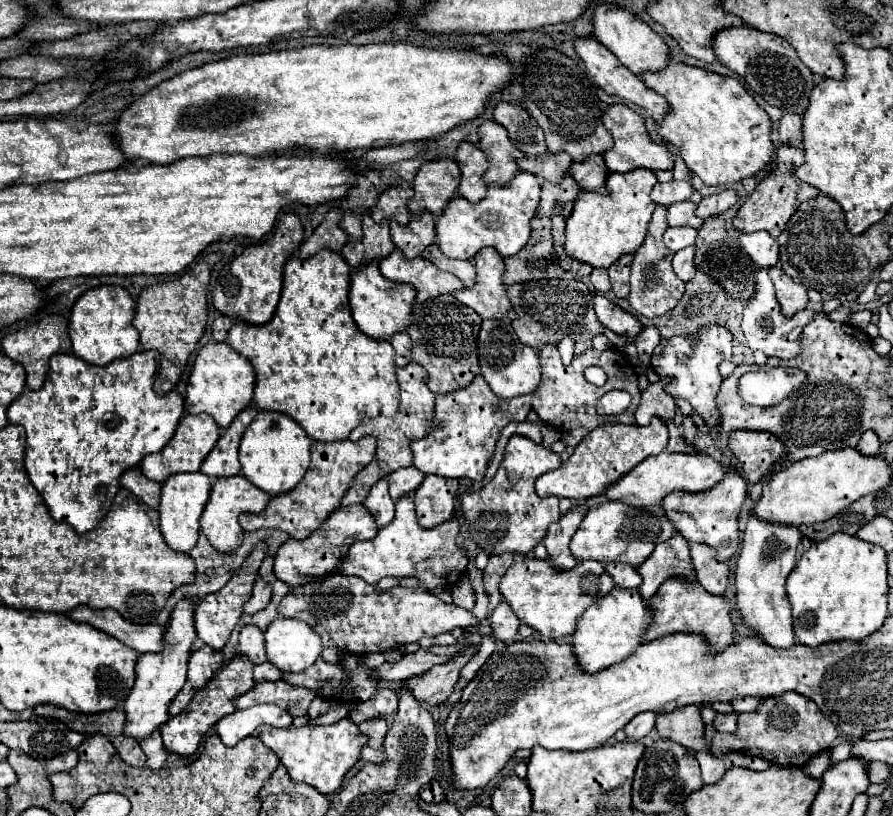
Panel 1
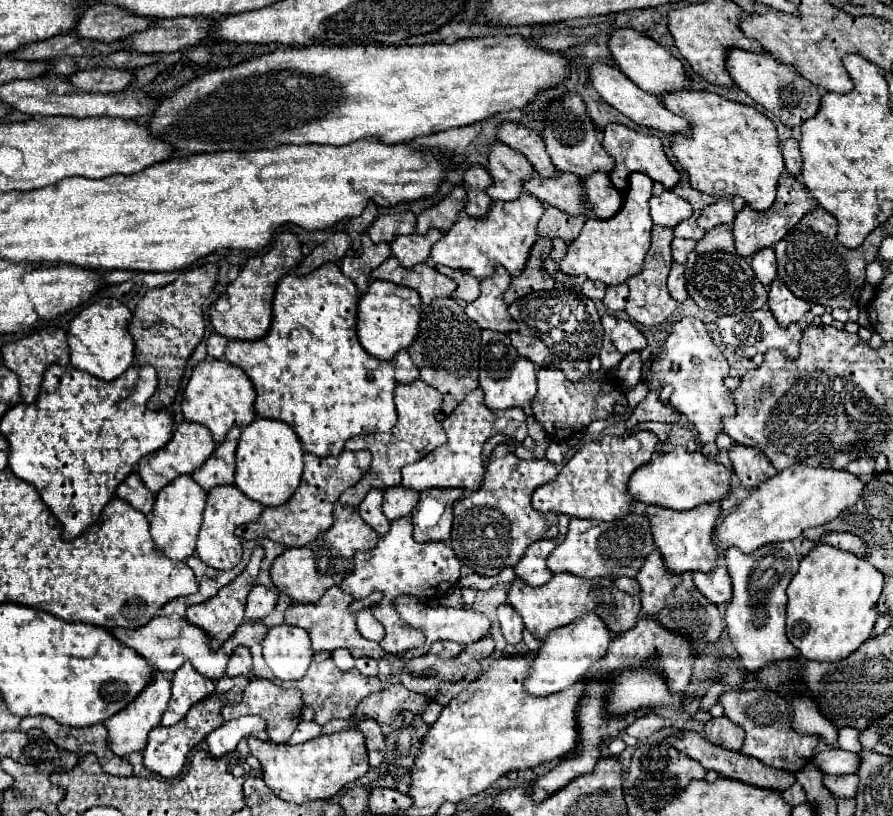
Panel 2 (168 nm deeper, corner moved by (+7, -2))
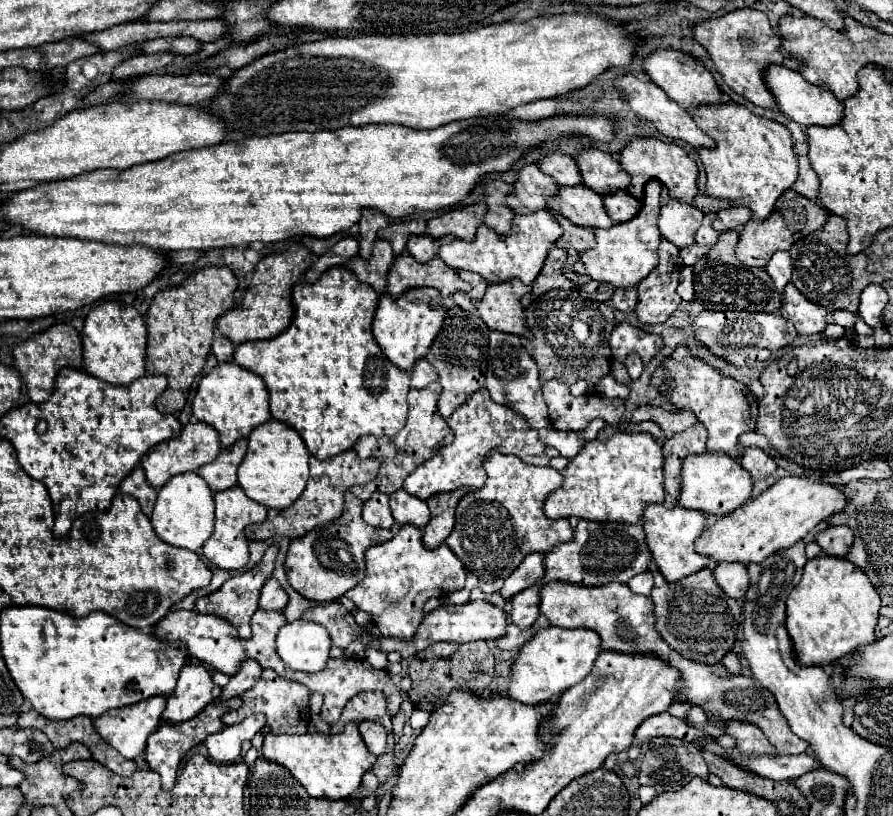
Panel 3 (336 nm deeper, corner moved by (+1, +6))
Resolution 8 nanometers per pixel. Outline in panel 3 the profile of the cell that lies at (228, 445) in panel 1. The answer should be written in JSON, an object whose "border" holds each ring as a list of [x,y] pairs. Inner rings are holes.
{"border":[[[240,438],[232,446],[222,448],[214,462],[204,464],[198,470],[198,476],[202,476],[214,492],[220,492],[220,490],[236,486],[236,482],[238,482],[236,470],[238,470],[240,462],[242,462],[242,458],[246,454],[246,446],[248,446],[248,440]]]}

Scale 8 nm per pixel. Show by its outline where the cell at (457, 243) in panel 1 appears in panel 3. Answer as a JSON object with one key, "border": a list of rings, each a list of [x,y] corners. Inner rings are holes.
{"border":[[[544,208],[532,214],[516,214],[512,220],[510,234],[498,234],[492,228],[480,224],[472,242],[454,240],[450,244],[444,244],[440,246],[438,256],[450,268],[478,272],[490,284],[506,282],[510,278],[520,278],[524,284],[532,284],[544,264],[550,246],[554,244],[556,238],[560,238],[560,234],[562,234],[562,226],[556,222],[554,214],[548,208]]]}

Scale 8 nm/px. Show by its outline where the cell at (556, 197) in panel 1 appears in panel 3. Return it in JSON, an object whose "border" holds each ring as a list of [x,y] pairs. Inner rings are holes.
{"border":[[[556,216],[556,220],[560,222],[560,226],[564,228],[564,234],[554,242],[558,248],[574,248],[578,252],[586,250],[586,248],[592,248],[592,242],[594,242],[594,230],[588,230],[586,226],[576,226],[574,222],[570,222],[568,218],[564,216]]]}

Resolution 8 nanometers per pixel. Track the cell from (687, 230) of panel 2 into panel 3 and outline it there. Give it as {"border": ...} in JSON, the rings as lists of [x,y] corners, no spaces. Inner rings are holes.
{"border":[[[708,212],[708,214],[704,214],[704,222],[702,222],[702,226],[696,230],[696,234],[694,234],[694,240],[698,242],[698,244],[706,244],[706,246],[712,246],[714,242],[716,242],[716,238],[718,238],[718,232],[712,228],[712,220],[716,218],[716,214],[714,212]]]}

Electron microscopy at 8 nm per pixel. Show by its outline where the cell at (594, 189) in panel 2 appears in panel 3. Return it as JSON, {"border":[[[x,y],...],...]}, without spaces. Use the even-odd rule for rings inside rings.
{"border":[[[626,190],[604,194],[602,200],[604,200],[606,212],[608,212],[608,216],[612,218],[614,224],[616,222],[626,222],[628,218],[634,218],[636,210],[640,210],[640,200],[630,196]]]}

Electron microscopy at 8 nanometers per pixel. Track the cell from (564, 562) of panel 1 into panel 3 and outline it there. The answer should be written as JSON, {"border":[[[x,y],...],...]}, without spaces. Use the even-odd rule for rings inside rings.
{"border":[[[528,554],[524,562],[504,580],[504,586],[500,594],[504,598],[512,598],[512,594],[518,594],[520,590],[526,590],[538,582],[542,582],[546,570],[544,570],[544,554]]]}

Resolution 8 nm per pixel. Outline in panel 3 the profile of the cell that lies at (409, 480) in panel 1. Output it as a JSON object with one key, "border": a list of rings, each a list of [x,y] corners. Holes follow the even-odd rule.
{"border":[[[404,488],[396,490],[390,496],[390,510],[398,524],[414,524],[418,528],[424,528],[430,518],[426,502],[414,494],[408,494]]]}

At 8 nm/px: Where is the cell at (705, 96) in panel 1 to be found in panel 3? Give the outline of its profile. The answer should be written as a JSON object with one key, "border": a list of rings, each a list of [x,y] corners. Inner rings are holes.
{"border":[[[736,102],[694,106],[690,112],[694,122],[716,140],[714,148],[698,148],[708,178],[706,194],[740,202],[760,220],[768,218],[780,194],[796,182],[798,160],[792,152],[790,130],[776,120],[752,114],[746,106]]]}

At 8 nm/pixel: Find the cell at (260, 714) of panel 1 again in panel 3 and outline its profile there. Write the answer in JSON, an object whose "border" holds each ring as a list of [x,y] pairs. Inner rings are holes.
{"border":[[[252,714],[248,718],[244,718],[242,722],[238,724],[232,724],[232,726],[226,726],[224,730],[216,732],[216,734],[210,734],[204,742],[208,746],[208,752],[210,756],[216,760],[216,762],[234,762],[238,756],[240,756],[240,746],[244,740],[252,740],[254,734],[266,724],[266,718],[264,714]]]}

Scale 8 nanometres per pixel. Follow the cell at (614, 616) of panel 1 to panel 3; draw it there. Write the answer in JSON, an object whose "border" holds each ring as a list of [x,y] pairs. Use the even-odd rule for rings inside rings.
{"border":[[[558,626],[540,628],[530,642],[520,648],[514,660],[510,680],[500,690],[522,704],[540,704],[558,698],[564,690],[572,688],[576,682],[586,678],[600,654],[600,636],[590,628],[564,630]]]}

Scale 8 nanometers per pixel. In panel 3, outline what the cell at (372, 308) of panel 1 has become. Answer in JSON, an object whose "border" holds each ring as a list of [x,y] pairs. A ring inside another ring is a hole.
{"border":[[[412,288],[406,294],[392,298],[390,294],[380,294],[380,302],[372,320],[372,334],[392,364],[402,370],[412,370],[416,358],[428,354],[432,340],[436,338],[444,320],[444,304],[438,290],[432,288]]]}

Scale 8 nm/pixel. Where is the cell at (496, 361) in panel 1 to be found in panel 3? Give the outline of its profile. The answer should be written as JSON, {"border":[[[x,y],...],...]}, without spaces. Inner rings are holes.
{"border":[[[490,332],[490,354],[488,354],[488,374],[486,374],[486,390],[490,396],[504,406],[510,406],[514,412],[522,414],[532,428],[540,430],[550,426],[546,402],[542,398],[540,390],[540,376],[534,358],[526,352],[526,348],[520,344],[520,338],[516,334],[504,334],[504,332]]]}

